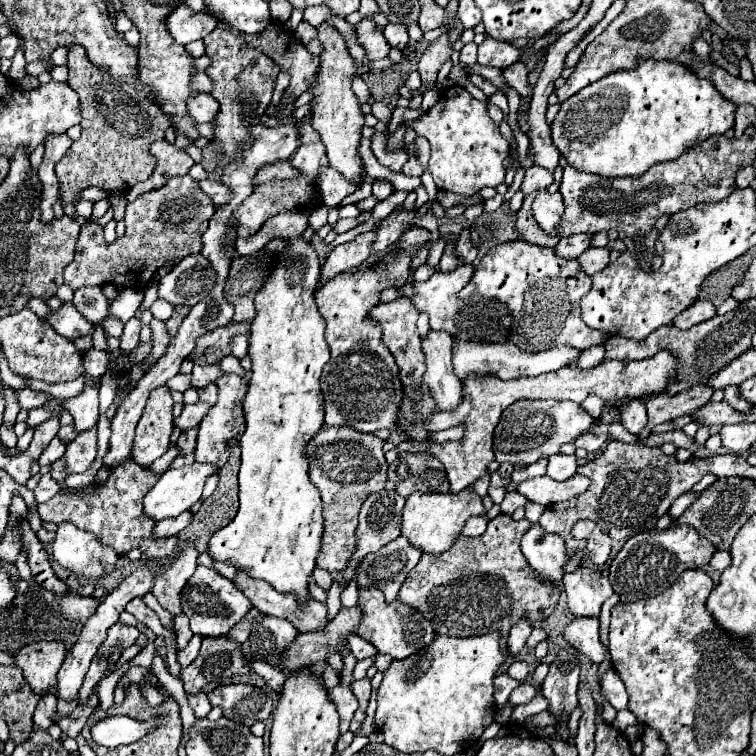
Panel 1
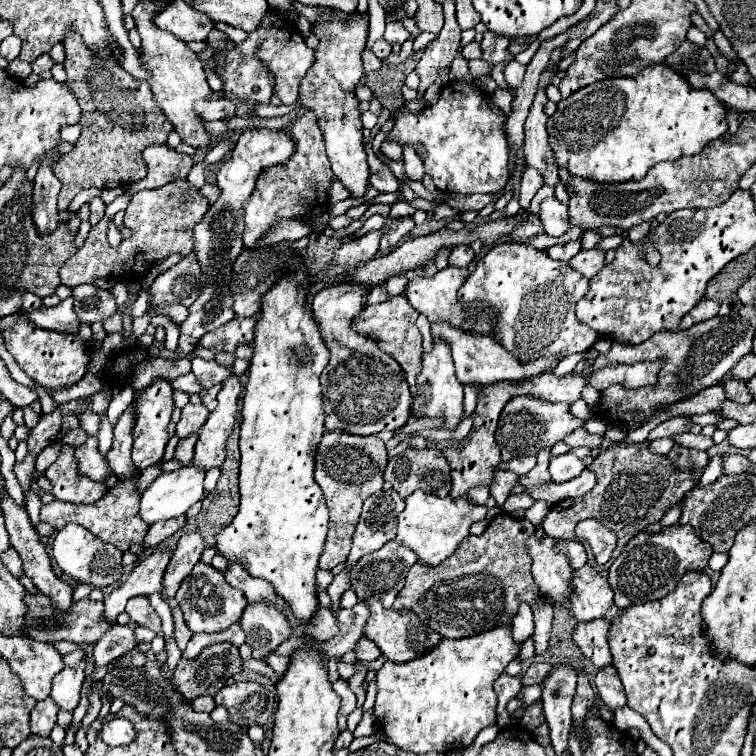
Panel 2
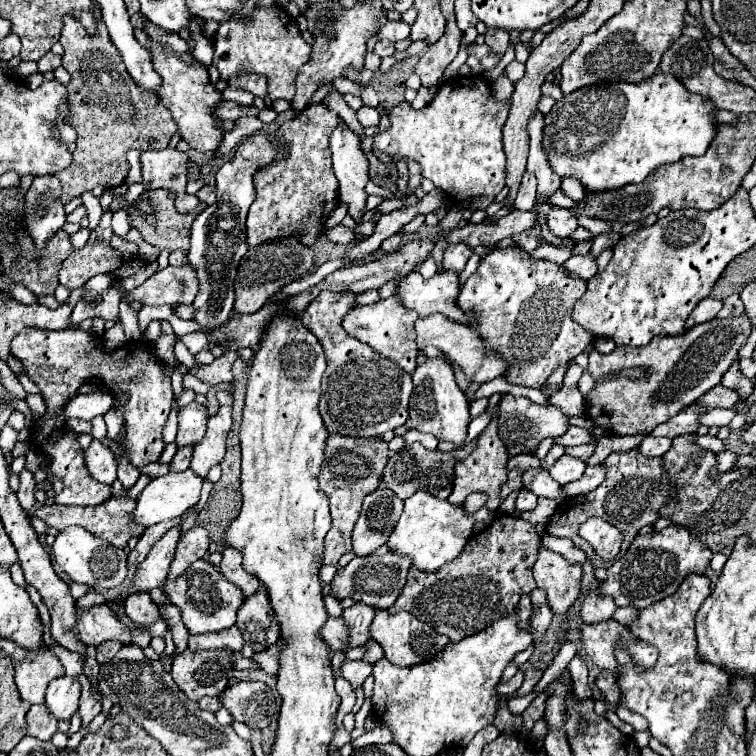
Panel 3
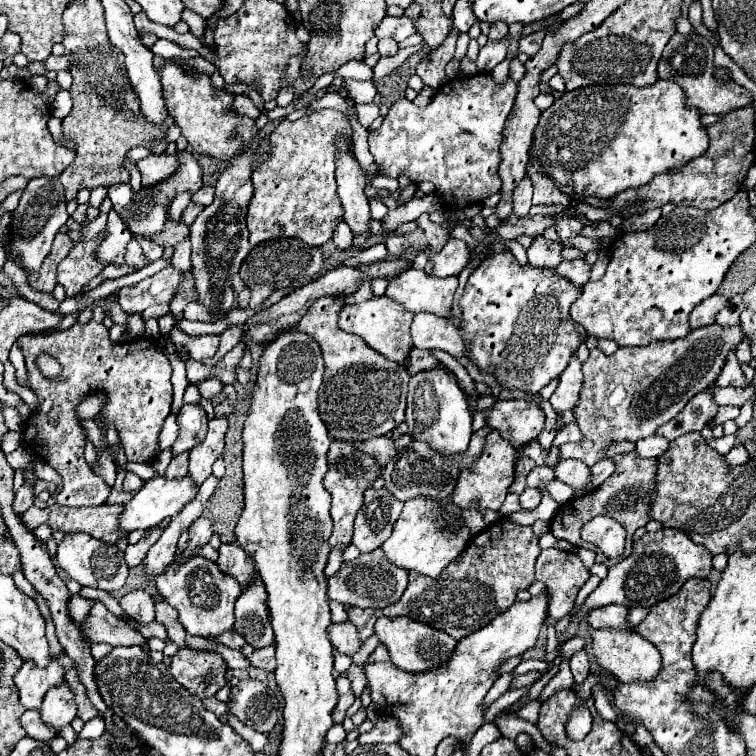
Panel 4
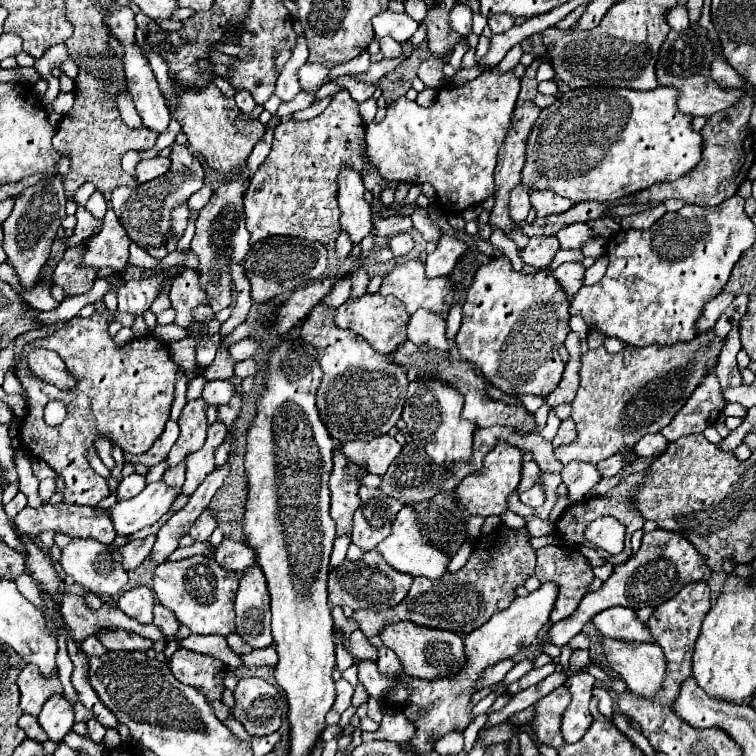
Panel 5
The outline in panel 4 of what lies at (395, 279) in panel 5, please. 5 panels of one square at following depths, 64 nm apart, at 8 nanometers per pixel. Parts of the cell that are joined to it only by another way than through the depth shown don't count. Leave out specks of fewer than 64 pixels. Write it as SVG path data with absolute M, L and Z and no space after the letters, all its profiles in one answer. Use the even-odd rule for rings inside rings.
M408 268L400 276L392 278L386 296L400 302L406 310L432 312L436 316L452 316L452 298L458 288L458 278L426 276L422 270Z

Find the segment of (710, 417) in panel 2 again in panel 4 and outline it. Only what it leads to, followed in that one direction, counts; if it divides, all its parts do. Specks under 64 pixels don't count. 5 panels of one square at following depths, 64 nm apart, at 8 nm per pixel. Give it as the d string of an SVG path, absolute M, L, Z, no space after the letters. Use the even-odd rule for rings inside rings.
M720 406L716 415L710 420L711 426L723 425L728 420L734 420L740 413L740 408L733 406Z

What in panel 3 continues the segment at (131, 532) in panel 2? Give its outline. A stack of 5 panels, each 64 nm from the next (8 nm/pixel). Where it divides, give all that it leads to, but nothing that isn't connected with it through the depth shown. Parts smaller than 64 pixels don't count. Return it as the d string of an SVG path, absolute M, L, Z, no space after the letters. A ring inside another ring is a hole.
M124 494L122 496L112 496L110 500L98 504L98 506L62 506L62 504L50 504L50 506L42 506L36 516L42 518L48 526L54 526L58 530L64 530L68 526L84 526L90 534L94 534L96 538L102 538L102 540L108 540L112 546L116 548L124 548L130 538L140 538L144 534L144 528L134 524L132 520L132 512L136 510L136 500L130 500L126 498Z

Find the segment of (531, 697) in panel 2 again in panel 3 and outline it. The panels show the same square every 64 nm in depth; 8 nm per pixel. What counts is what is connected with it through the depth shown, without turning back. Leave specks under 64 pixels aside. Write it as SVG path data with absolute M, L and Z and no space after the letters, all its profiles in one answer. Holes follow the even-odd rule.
M566 642L566 644L560 648L558 656L554 658L554 662L548 666L548 670L544 670L540 682L534 686L534 692L536 692L536 694L544 692L544 688L546 688L552 680L556 680L556 676L560 676L560 674L566 670L566 666L568 666L570 660L574 658L574 654L576 654L576 644Z

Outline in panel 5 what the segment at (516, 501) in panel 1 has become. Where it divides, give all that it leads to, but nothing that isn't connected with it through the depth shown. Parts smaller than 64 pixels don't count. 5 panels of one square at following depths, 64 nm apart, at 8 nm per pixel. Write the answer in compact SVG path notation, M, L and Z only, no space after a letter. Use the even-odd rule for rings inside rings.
M540 484L532 486L532 488L526 490L524 494L520 494L520 500L522 500L526 506L530 506L530 508L542 506L542 502L544 502L544 490L542 490L542 486L540 486Z

